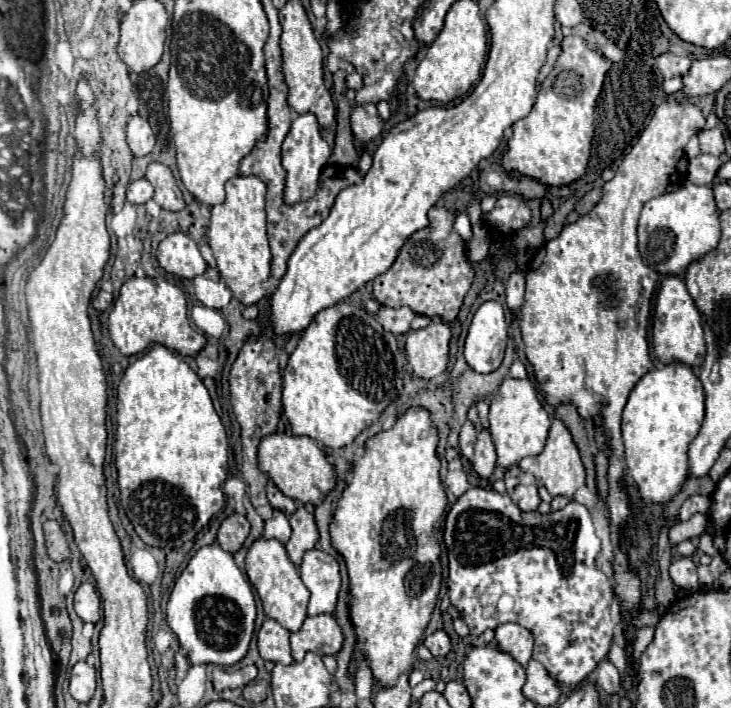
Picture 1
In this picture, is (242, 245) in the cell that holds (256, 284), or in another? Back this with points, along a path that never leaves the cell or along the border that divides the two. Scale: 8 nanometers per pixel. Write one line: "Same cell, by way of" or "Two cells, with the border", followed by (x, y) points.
Same cell, by way of (248, 267)

